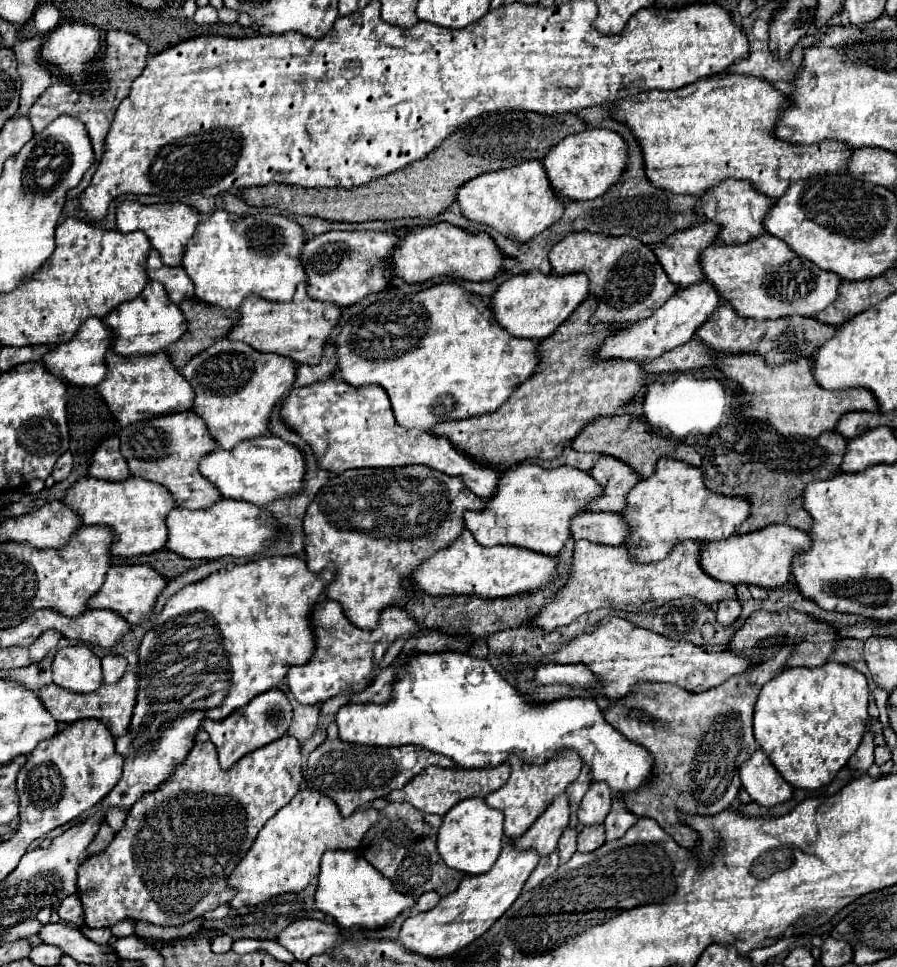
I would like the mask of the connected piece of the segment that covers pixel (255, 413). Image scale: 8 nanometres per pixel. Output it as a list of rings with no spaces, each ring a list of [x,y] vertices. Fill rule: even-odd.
[[[217,340],[187,366],[179,368],[195,390],[193,410],[205,420],[221,448],[231,450],[239,442],[267,436],[269,416],[297,378],[295,360],[279,354],[265,354],[233,340]]]

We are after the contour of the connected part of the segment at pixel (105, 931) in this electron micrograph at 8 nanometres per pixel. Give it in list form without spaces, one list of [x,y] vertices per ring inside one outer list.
[[[83,926],[83,930],[81,930],[89,940],[93,940],[93,942],[97,942],[97,944],[109,944],[109,940],[111,940],[111,930],[109,928],[85,928]]]

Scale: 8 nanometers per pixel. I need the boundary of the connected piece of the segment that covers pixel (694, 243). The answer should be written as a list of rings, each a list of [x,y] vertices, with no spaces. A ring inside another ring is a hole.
[[[713,222],[697,224],[685,232],[675,232],[665,240],[665,244],[657,244],[653,248],[661,266],[665,268],[669,280],[679,288],[687,288],[705,280],[701,270],[701,252],[717,242],[721,234],[721,226]]]

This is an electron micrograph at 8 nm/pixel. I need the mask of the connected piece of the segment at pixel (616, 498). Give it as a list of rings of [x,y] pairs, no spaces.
[[[601,456],[591,470],[591,476],[605,488],[605,494],[591,504],[593,512],[623,512],[629,490],[641,480],[629,464],[613,456]]]

